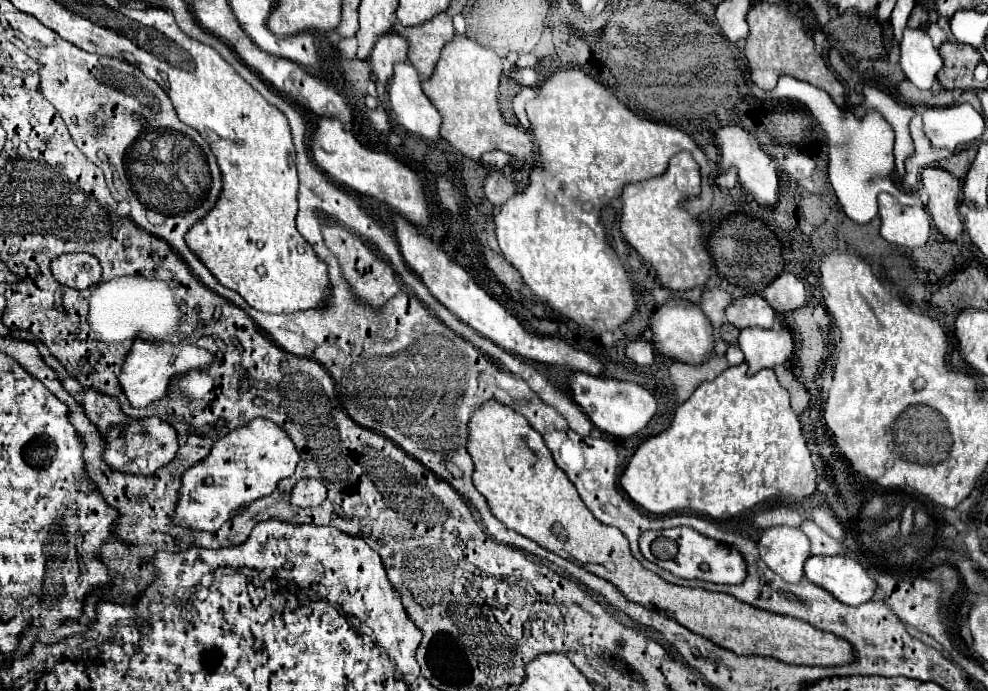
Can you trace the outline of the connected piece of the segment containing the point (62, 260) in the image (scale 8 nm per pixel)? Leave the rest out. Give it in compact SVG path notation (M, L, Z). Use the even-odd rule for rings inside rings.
M66 254L52 260L52 274L64 286L86 290L100 282L102 268L90 254Z

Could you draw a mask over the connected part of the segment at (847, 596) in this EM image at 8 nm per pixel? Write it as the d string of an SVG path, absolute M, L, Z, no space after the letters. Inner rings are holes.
M810 556L804 564L804 576L848 606L868 602L876 592L876 582L848 556Z

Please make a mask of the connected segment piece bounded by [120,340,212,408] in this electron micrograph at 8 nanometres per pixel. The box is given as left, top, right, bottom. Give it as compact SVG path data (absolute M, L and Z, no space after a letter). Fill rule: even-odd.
M136 340L130 354L124 360L124 368L120 374L120 386L134 408L146 408L150 402L166 396L168 382L172 376L184 374L192 368L208 368L210 362L212 362L210 352L204 352L202 348L192 346L192 344L174 346L168 342L150 344L144 340Z

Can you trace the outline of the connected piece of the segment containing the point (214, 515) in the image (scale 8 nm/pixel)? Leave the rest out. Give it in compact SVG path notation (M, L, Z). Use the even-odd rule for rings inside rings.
M256 418L250 424L236 428L218 440L202 462L182 474L182 486L178 492L172 524L198 532L216 532L224 522L232 520L254 500L272 494L282 478L294 474L298 460L300 456L294 442L288 438L284 428L276 426L274 422Z

